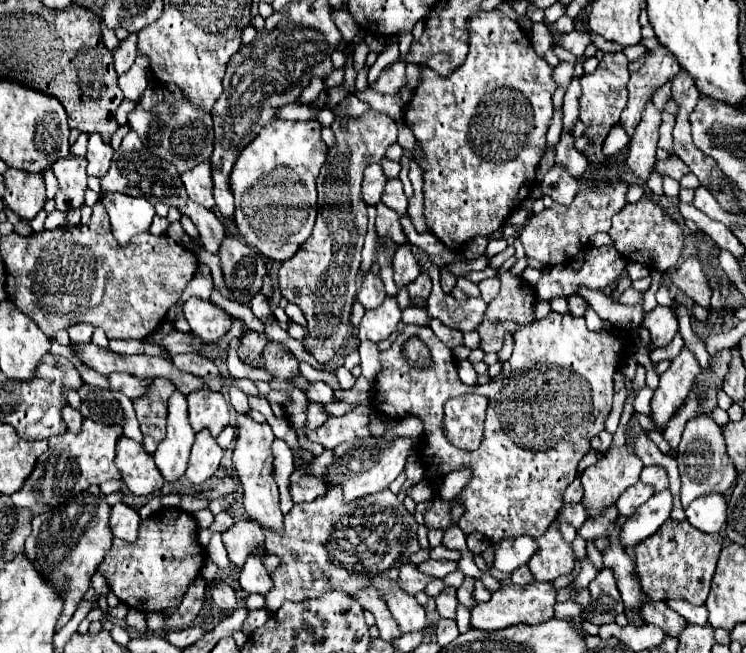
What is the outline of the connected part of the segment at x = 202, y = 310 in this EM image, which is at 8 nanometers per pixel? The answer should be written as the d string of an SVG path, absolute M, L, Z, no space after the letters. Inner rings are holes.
M196 296L184 302L184 316L190 330L202 340L220 340L232 328L232 316L224 308Z

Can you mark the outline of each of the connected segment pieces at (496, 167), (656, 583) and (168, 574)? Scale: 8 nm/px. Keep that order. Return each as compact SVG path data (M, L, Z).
M480 10L480 12L472 14L472 18L468 18L468 34L470 34L468 58L466 58L466 62L462 62L462 66L452 70L452 74L448 74L448 78L440 78L440 74L436 74L434 70L428 70L428 66L418 66L420 68L420 84L414 90L414 96L412 96L406 116L404 116L408 128L414 132L416 140L418 140L416 160L422 160L420 166L424 170L424 216L426 216L428 228L432 234L436 234L436 238L440 238L440 242L444 242L450 248L458 248L456 244L466 244L474 236L480 236L480 234L490 236L492 232L496 232L506 222L508 214L514 208L518 208L522 204L522 200L530 194L532 182L536 178L536 166L546 152L546 132L548 132L548 126L550 126L550 120L554 114L552 92L556 90L556 84L552 80L552 66L534 52L530 38L512 18L508 18L500 10L486 10L486 12Z
M668 520L658 528L656 534L642 540L634 548L640 586L654 600L686 600L694 606L700 606L706 602L720 550L722 538L718 534L704 534L690 526L686 520Z
M162 508L154 516L142 520L140 524L140 536L136 542L120 542L114 540L112 550L106 554L104 562L98 566L98 572L106 578L106 584L110 590L130 608L140 610L144 614L148 612L162 612L170 606L178 606L184 598L184 590L196 580L206 560L206 550L198 542L198 522L192 514L184 512L182 508Z

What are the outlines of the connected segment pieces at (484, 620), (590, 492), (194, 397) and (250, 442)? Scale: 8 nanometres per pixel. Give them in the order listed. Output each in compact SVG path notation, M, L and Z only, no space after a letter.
M532 582L528 586L504 586L492 594L488 602L480 602L472 610L472 628L480 630L502 630L512 624L540 624L554 616L554 604L556 604L556 588L552 582Z
M626 446L622 448L610 448L594 466L586 468L582 474L582 488L584 488L584 498L582 504L588 506L588 518L596 518L604 512L604 508L612 506L616 502L616 498L632 484L638 482L640 472L642 472L642 462L640 458L636 458L636 454L628 452Z
M208 386L194 390L188 394L188 416L190 416L190 424L194 428L194 432L200 432L202 428L208 428L212 436L218 436L222 432L222 428L228 424L230 420L230 412L228 412L228 402L226 396L220 390L210 390Z
M236 414L236 448L234 448L234 470L242 482L244 488L244 508L248 512L248 516L252 520L256 520L258 524L278 530L282 528L282 520L284 514L280 512L280 494L278 494L278 484L274 480L274 456L272 456L272 442L274 442L274 434L270 430L268 424L260 424L254 422L254 418L250 418L250 414Z

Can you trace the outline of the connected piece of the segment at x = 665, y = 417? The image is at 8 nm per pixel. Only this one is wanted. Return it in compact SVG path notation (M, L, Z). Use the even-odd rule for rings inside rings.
M684 346L680 354L670 362L670 368L660 376L660 384L652 398L652 420L664 428L674 410L684 402L692 390L696 376L702 372L696 356Z

